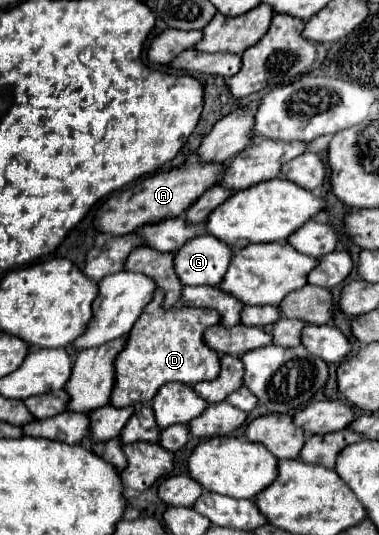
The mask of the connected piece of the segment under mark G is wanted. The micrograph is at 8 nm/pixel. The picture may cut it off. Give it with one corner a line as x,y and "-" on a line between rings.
205,234
183,244
175,256
175,270
181,282
187,286
217,286
221,284
231,258
233,248
229,244

